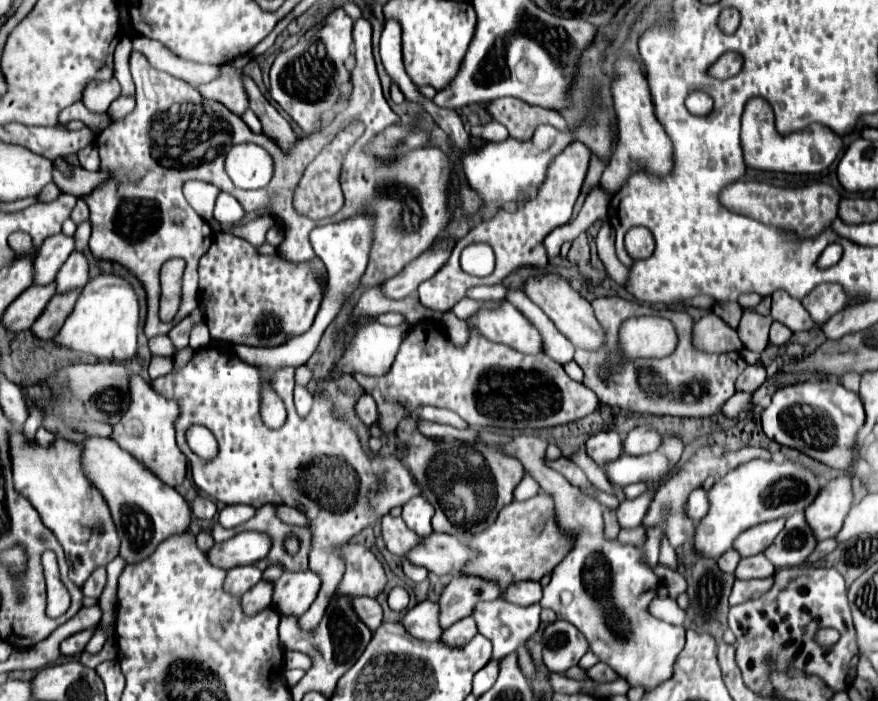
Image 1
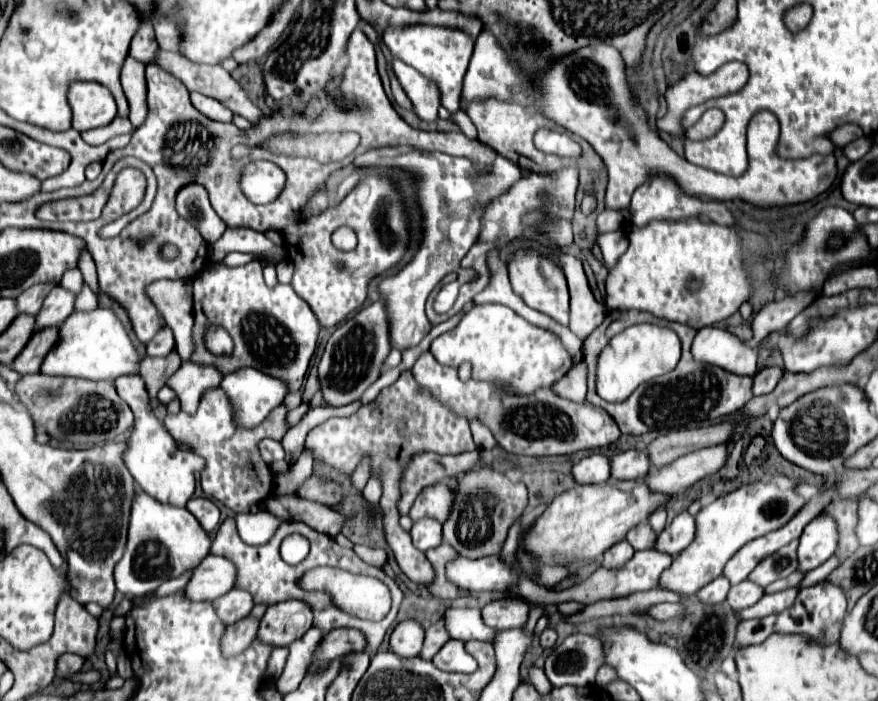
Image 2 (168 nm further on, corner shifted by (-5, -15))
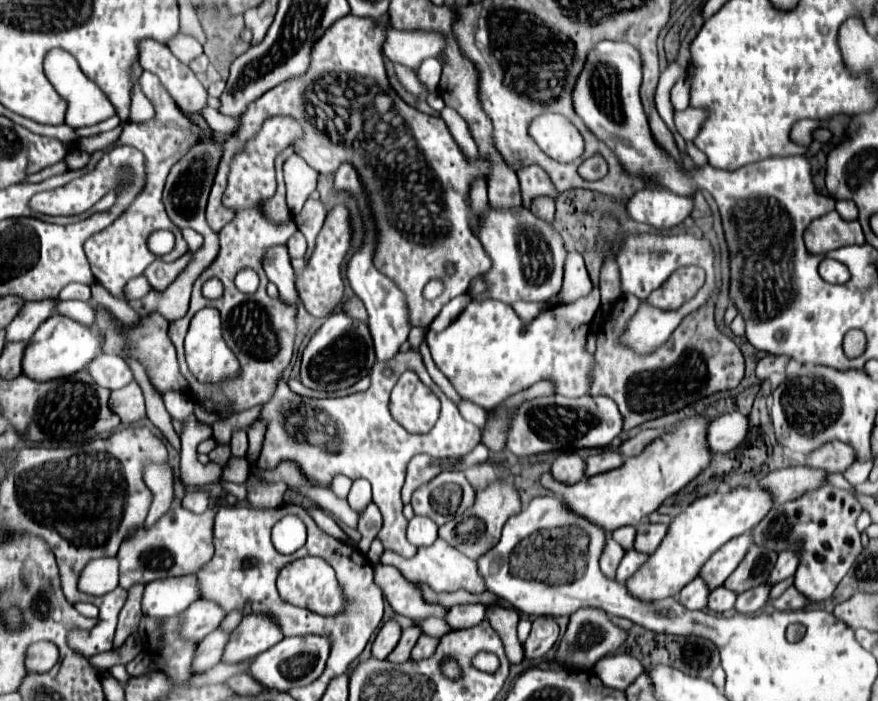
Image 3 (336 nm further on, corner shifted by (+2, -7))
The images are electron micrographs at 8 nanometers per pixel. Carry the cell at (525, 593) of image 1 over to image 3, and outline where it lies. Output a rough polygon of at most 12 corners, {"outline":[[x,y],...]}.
{"outline":[[489,605],[451,607],[447,621],[453,629],[475,627]]}

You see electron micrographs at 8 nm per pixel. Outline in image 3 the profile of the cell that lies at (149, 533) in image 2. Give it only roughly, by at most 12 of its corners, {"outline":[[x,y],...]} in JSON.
{"outline":[[183,507],[121,543],[119,585],[197,573],[213,517]]}

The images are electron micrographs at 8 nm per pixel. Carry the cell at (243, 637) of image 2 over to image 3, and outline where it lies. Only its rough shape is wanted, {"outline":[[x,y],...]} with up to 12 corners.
{"outline":[[217,627],[197,647],[193,669],[221,661],[231,633]]}

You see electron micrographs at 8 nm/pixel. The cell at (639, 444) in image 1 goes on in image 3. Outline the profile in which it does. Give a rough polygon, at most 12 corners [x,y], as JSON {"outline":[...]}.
{"outline":[[607,449],[587,457],[587,475],[621,467],[623,455]]}

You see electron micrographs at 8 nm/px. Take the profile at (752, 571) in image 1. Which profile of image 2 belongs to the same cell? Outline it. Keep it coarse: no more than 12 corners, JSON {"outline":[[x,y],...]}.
{"outline":[[748,579],[730,587],[726,597],[734,611],[752,607],[764,589]]}

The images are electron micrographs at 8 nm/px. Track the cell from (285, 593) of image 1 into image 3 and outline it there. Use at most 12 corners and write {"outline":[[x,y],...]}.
{"outline":[[249,613],[231,633],[223,661],[239,663],[277,645],[271,613]]}

